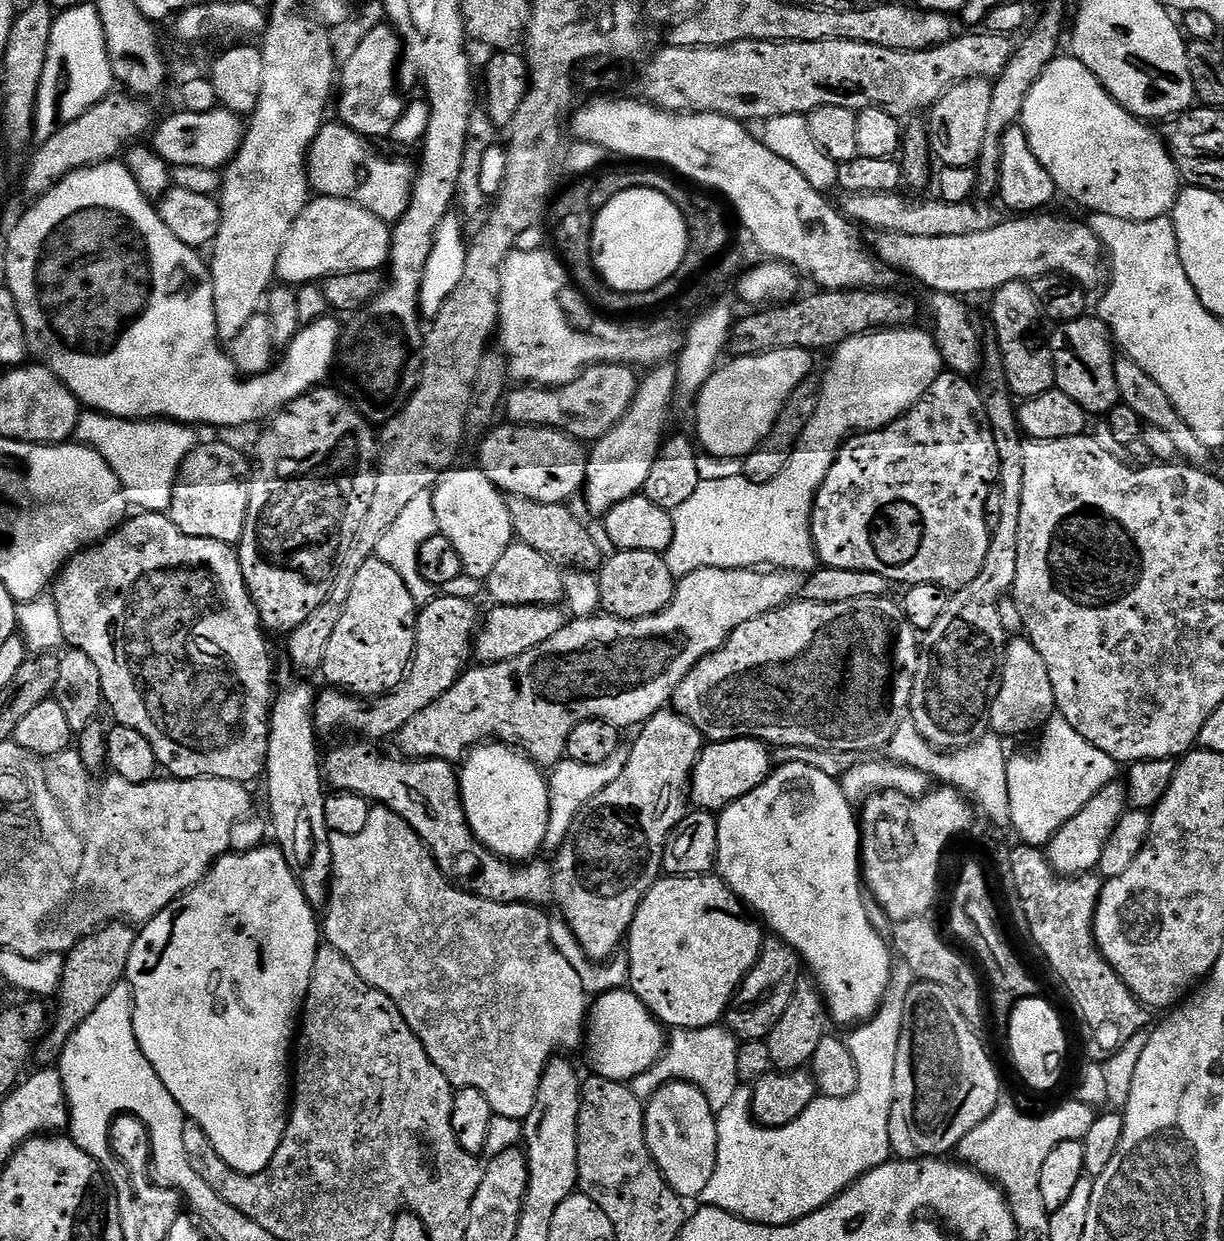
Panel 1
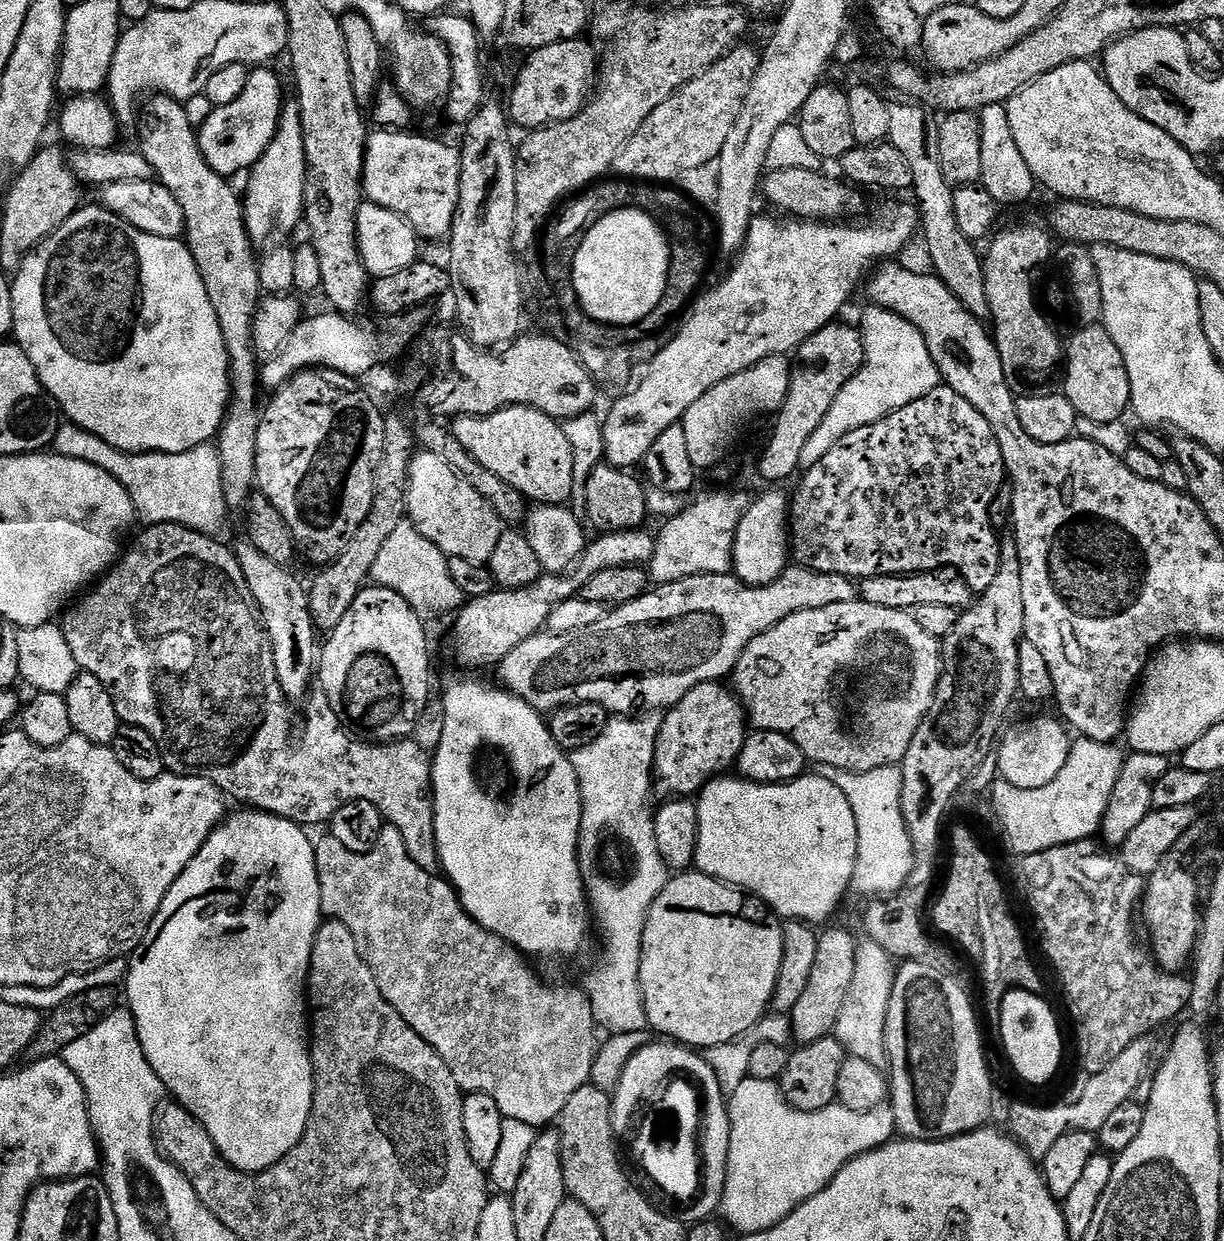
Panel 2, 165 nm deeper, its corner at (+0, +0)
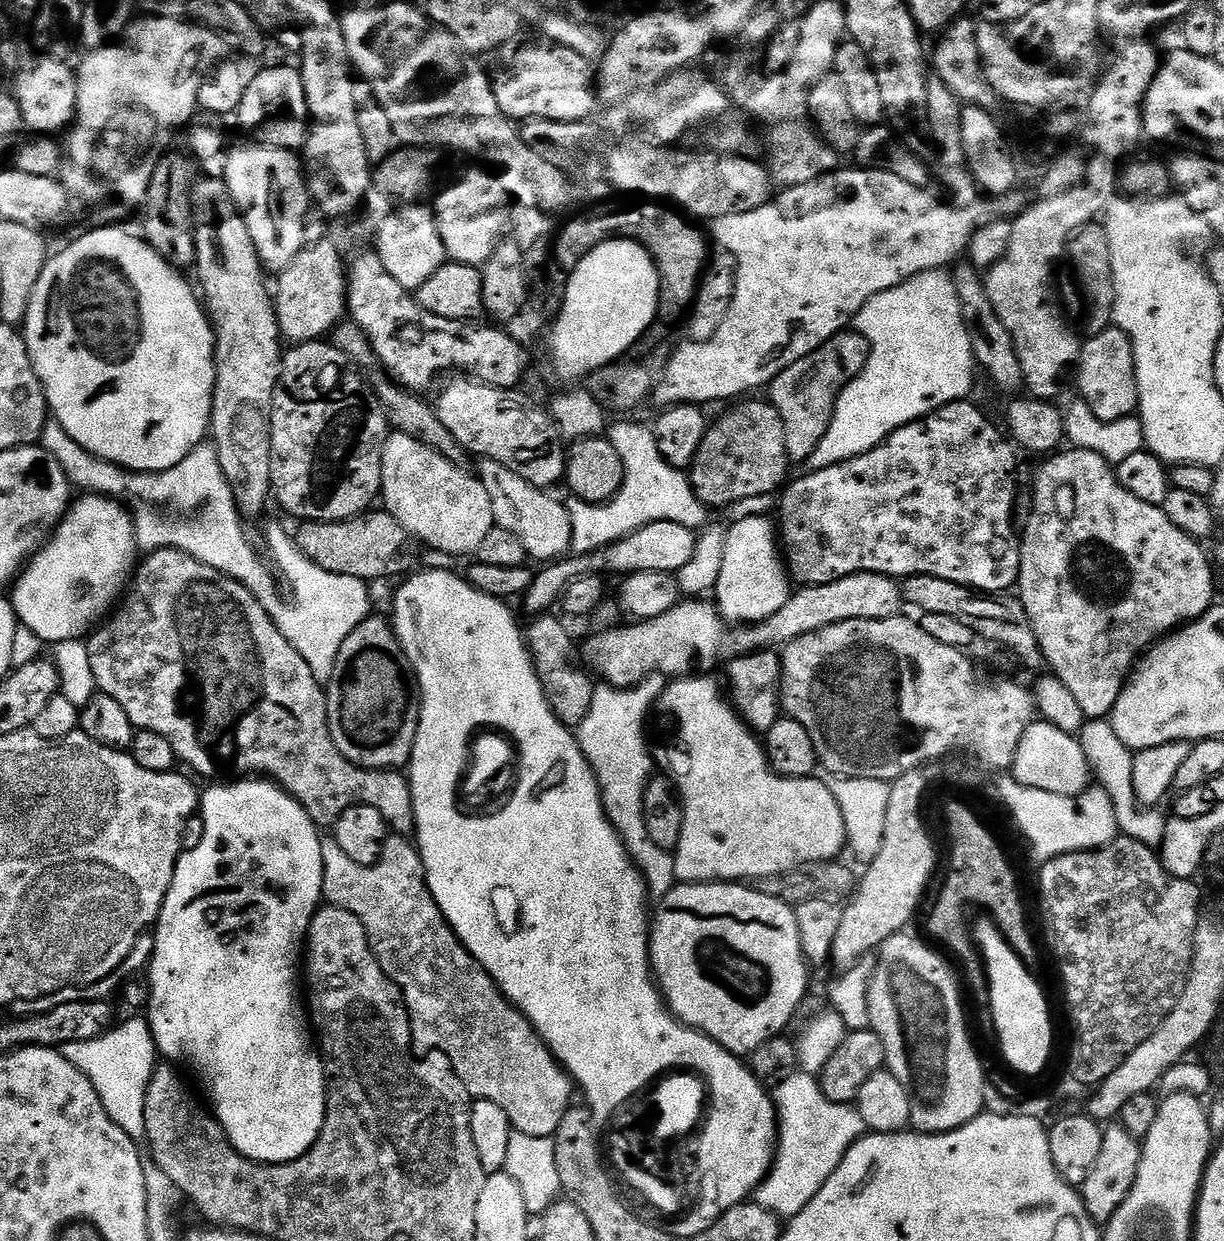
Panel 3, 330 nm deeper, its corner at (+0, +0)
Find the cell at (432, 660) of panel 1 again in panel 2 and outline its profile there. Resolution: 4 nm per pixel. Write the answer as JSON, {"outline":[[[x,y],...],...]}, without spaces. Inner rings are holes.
{"outline":[[[635,528],[629,532],[606,532],[595,537],[597,540],[587,545],[583,556],[576,561],[574,567],[567,574],[541,574],[538,582],[525,588],[506,588],[486,594],[485,596],[471,597],[459,612],[455,613],[456,625],[452,628],[452,640],[456,643],[456,660],[464,668],[488,668],[499,666],[514,650],[514,646],[522,646],[522,642],[531,636],[539,636],[545,631],[550,610],[558,606],[558,602],[566,602],[571,596],[577,595],[601,570],[614,570],[615,568],[635,568],[637,566],[651,565],[656,550],[656,536],[648,530]]]}

